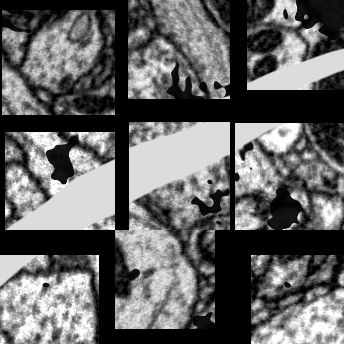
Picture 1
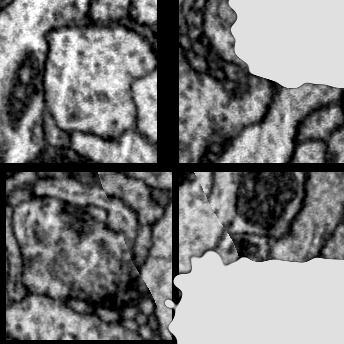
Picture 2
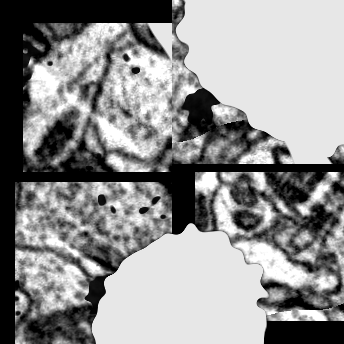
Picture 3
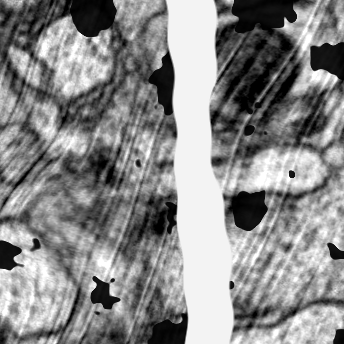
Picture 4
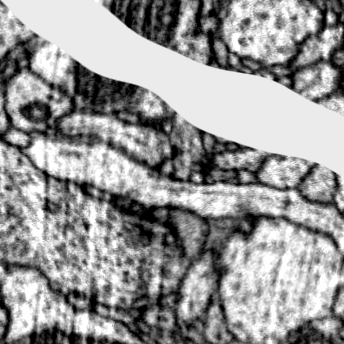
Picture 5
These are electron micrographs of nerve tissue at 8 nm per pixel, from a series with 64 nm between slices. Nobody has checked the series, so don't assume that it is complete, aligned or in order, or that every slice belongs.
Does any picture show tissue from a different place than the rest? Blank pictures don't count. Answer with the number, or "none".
none

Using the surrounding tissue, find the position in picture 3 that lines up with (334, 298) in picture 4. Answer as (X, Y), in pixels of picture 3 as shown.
(34, 244)

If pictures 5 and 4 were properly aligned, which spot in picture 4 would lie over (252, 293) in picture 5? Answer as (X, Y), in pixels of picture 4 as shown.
(42, 285)

